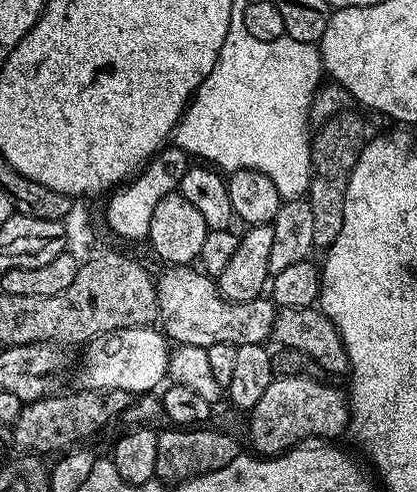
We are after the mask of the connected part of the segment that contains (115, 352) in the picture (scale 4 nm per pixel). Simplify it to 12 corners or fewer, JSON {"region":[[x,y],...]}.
{"region":[[159,328],[119,329],[88,353],[87,388],[139,395],[168,377]]}

